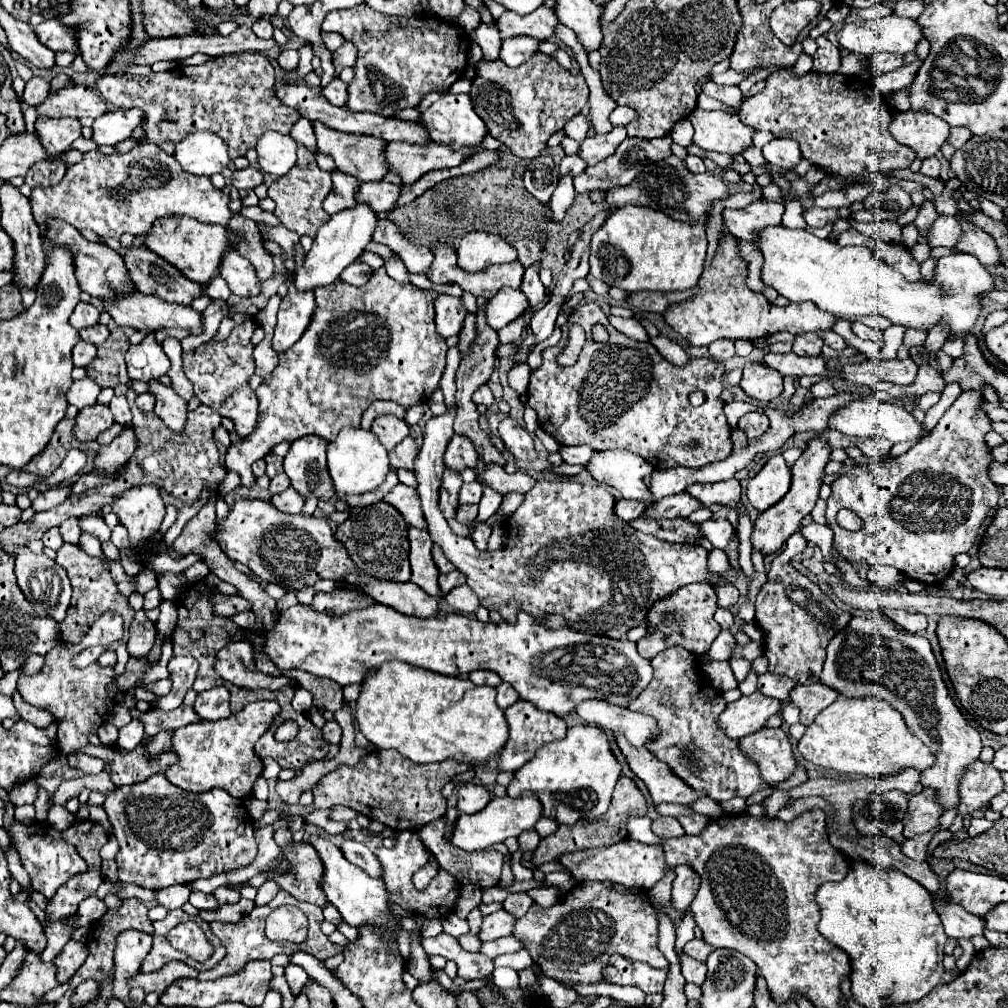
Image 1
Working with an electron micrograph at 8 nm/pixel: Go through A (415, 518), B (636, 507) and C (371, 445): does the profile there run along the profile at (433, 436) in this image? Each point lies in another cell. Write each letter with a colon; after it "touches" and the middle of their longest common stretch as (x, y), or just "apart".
A: touches (422, 509)
B: touches (616, 512)
C: apart

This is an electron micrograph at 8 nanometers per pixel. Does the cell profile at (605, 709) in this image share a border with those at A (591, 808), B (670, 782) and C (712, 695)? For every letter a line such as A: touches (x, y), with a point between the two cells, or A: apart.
A: touches (594, 725)
B: touches (628, 741)
C: touches (654, 718)

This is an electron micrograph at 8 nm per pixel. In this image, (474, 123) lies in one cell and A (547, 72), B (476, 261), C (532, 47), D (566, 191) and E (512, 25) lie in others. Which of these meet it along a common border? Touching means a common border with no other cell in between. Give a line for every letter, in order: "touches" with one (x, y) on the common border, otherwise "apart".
A: touches (478, 114)
B: apart
C: apart
D: apart
E: apart

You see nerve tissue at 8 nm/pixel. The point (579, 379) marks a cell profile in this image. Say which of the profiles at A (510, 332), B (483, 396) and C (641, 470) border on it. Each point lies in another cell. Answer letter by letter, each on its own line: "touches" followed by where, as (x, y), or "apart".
A: apart
B: apart
C: touches (632, 452)

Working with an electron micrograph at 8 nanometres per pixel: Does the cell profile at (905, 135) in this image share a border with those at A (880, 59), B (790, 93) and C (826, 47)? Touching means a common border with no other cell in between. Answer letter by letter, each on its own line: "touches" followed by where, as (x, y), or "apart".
A: apart
B: touches (897, 140)
C: apart

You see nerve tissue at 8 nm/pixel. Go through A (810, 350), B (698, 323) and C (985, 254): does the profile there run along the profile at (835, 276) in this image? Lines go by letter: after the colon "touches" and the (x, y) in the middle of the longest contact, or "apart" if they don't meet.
A: apart
B: touches (816, 306)
C: touches (974, 256)

